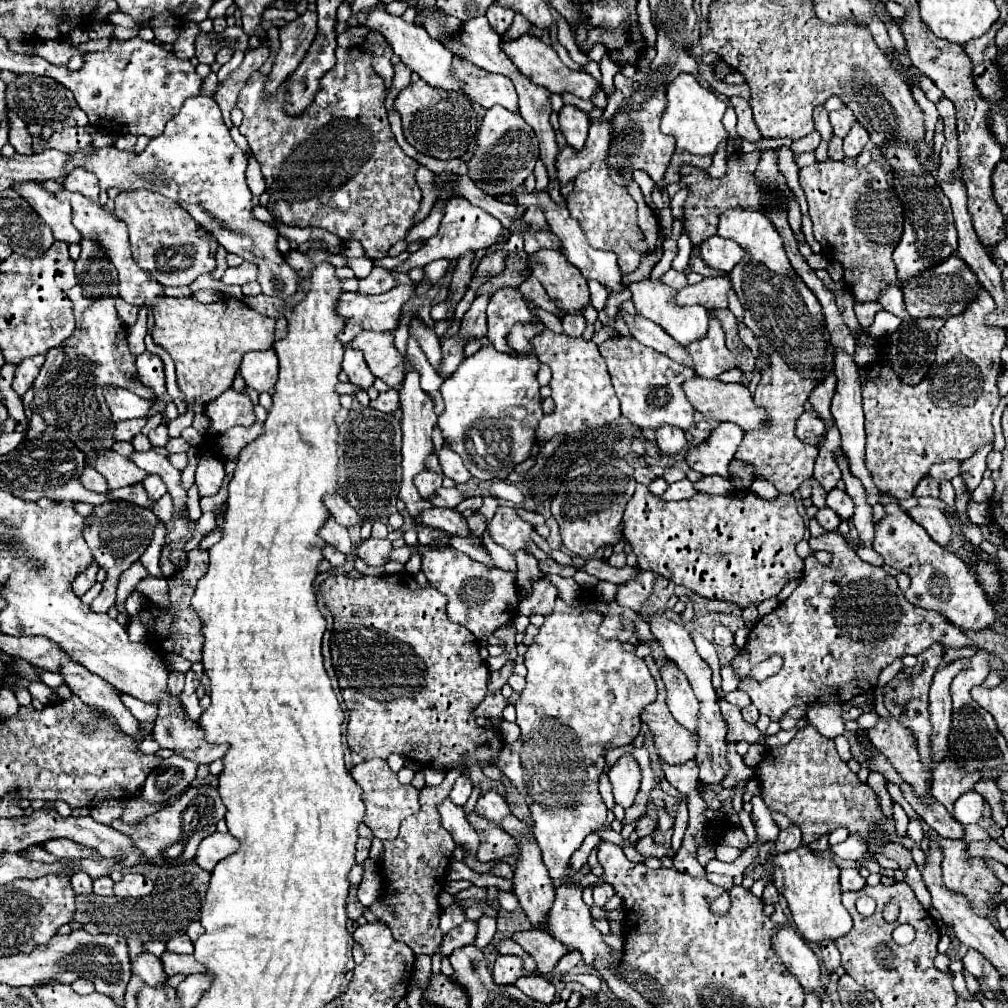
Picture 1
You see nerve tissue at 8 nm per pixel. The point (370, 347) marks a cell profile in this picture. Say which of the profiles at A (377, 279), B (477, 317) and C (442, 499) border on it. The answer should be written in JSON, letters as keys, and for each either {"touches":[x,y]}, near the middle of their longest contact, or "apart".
{"A":"apart","B":"apart","C":"apart"}

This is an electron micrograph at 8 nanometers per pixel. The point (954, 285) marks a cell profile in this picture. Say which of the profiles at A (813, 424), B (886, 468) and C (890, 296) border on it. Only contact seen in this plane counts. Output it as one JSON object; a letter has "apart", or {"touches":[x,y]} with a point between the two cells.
{"A":"apart","B":{"touches":[966,308]},"C":{"touches":[905,303]}}

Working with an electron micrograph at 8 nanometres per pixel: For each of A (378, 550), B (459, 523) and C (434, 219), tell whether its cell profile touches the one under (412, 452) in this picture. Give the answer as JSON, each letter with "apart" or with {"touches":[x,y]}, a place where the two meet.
{"A":"apart","B":{"touches":[421,511]},"C":"apart"}

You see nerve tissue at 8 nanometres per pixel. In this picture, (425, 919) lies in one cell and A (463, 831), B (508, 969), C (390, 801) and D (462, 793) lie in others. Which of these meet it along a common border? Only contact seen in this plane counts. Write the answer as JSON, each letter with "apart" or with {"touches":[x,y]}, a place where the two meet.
{"A":{"touches":[441,821]},"B":"apart","C":{"touches":[406,818]},"D":{"touches":[453,785]}}

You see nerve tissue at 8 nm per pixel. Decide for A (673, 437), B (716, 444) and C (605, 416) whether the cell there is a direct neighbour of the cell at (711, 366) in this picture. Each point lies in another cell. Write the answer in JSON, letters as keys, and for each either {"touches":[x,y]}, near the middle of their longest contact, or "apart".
{"A":"apart","B":"apart","C":"apart"}

